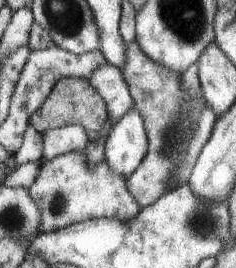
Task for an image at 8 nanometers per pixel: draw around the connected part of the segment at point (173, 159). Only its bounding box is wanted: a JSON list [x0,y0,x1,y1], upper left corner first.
[121,42,206,208]

